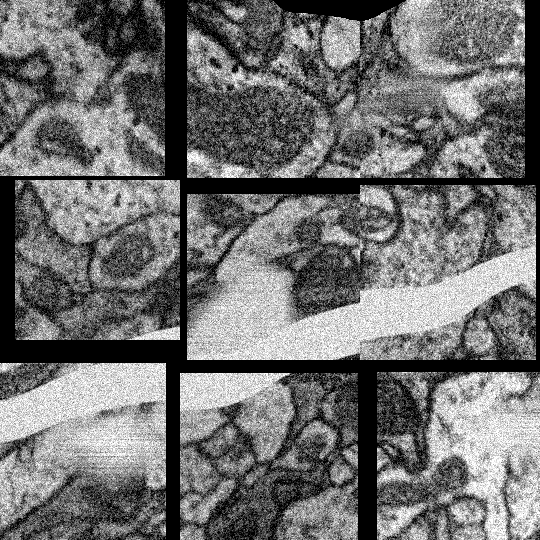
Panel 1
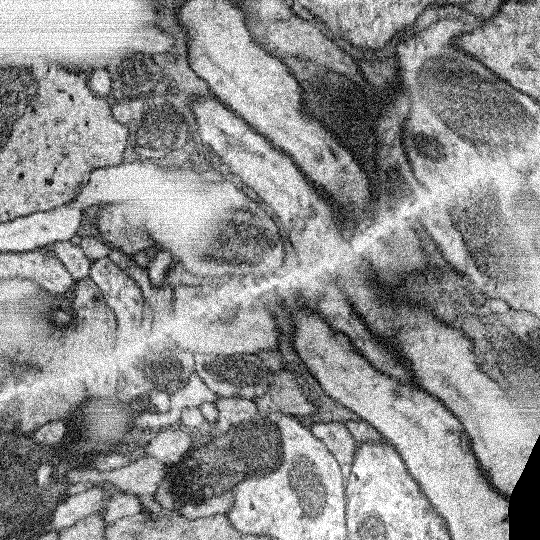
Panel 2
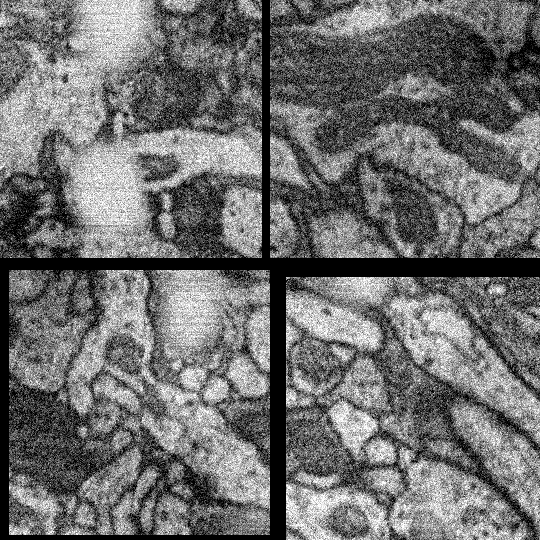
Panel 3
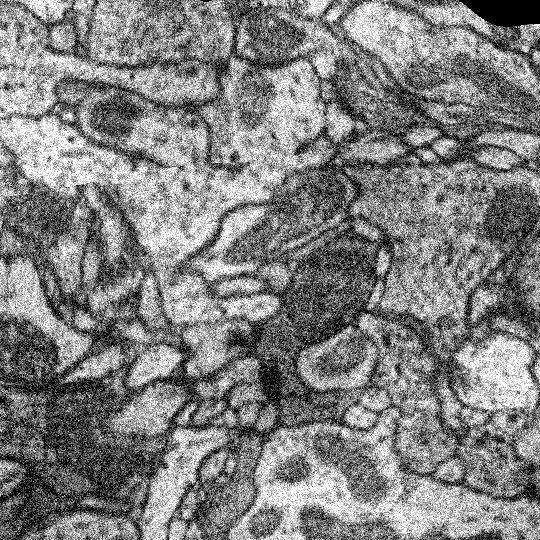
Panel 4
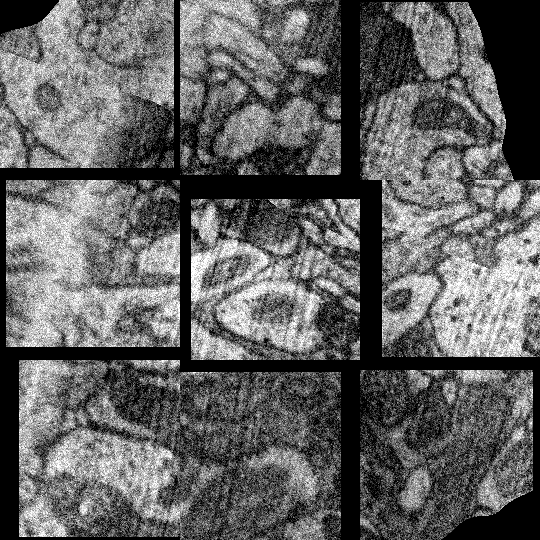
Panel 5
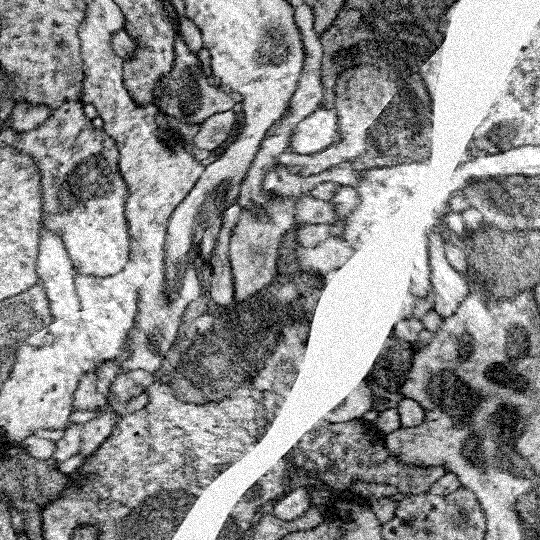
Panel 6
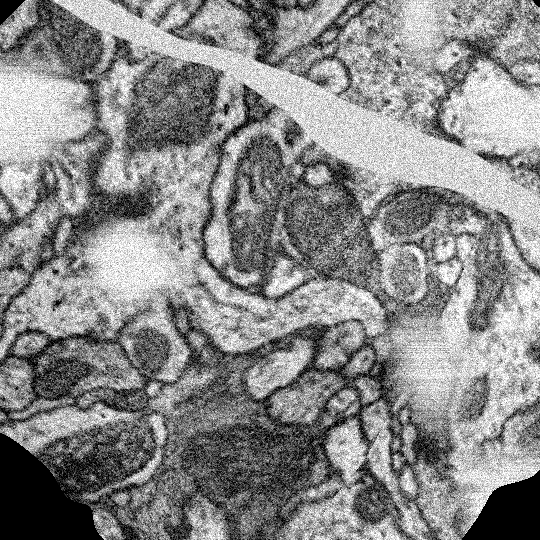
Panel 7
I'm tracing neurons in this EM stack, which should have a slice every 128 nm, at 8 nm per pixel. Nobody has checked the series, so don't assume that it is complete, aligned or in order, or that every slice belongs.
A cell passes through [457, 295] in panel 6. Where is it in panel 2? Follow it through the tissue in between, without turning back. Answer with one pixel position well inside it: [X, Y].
[340, 443]

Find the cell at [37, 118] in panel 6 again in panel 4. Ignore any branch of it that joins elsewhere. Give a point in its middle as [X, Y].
[63, 37]

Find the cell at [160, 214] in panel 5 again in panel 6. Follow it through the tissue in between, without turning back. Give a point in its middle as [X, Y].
[347, 198]

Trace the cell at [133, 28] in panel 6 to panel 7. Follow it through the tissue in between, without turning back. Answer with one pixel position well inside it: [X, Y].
[11, 381]

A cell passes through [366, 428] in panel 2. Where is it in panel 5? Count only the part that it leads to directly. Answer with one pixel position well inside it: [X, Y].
[29, 185]

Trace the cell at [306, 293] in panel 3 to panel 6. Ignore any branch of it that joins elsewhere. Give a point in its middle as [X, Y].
[316, 133]

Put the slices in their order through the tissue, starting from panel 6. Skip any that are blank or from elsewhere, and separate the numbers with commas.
6, 4, 7, 1, 3, 5, 2

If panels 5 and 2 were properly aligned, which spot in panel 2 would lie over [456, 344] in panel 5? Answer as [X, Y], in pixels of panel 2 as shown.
[108, 120]

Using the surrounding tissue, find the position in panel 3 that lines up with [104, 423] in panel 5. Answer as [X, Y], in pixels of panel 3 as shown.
[448, 210]

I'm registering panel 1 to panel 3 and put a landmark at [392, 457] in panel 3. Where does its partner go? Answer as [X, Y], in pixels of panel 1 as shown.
[154, 532]

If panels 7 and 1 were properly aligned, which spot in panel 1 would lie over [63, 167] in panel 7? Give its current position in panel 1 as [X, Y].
[137, 74]

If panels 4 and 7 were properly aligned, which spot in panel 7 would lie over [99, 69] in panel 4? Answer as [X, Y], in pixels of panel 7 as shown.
[45, 209]

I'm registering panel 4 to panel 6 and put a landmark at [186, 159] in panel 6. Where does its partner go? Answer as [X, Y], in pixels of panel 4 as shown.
[146, 235]

